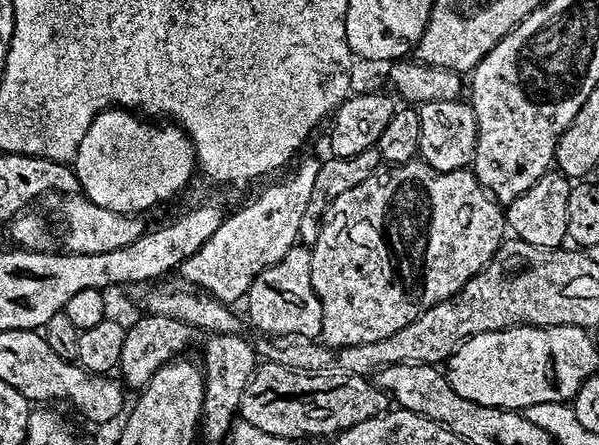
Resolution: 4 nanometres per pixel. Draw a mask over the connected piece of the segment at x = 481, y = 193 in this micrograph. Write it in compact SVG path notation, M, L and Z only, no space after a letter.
M422 161L380 166L378 171L365 177L365 181L361 181L361 185L349 189L349 193L341 193L341 197L337 197L337 201L331 203L323 220L321 237L317 237L317 241L310 248L313 289L321 301L322 342L332 349L349 345L365 345L369 341L381 341L381 337L389 337L393 333L397 333L397 329L405 329L405 325L409 325L409 321L417 321L430 307L436 307L439 303L453 298L489 262L493 253L497 253L504 238L504 208L496 203L488 195L487 190L480 185L474 170L438 171Z

